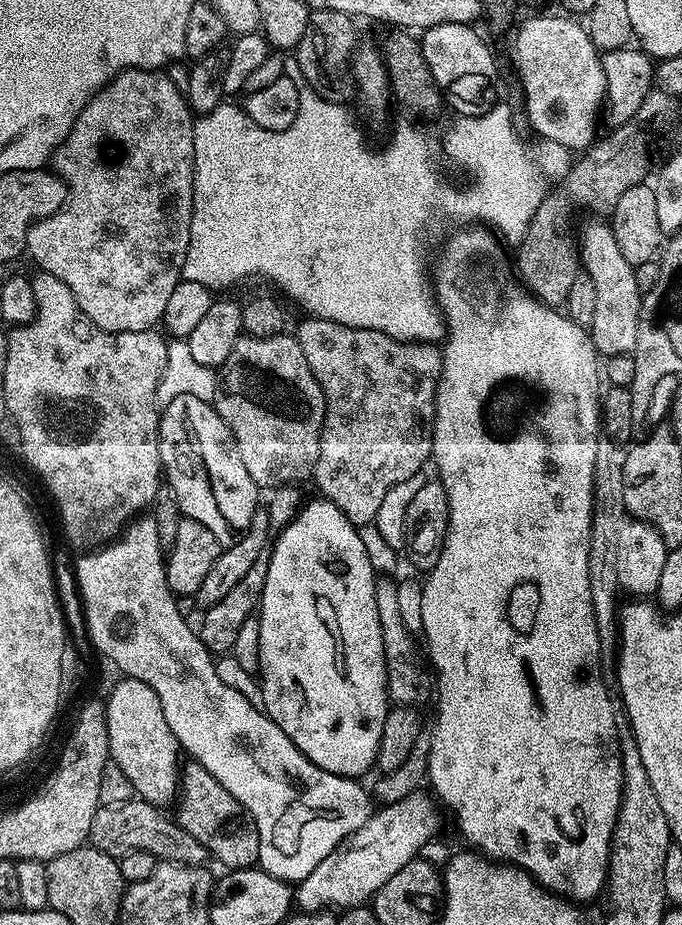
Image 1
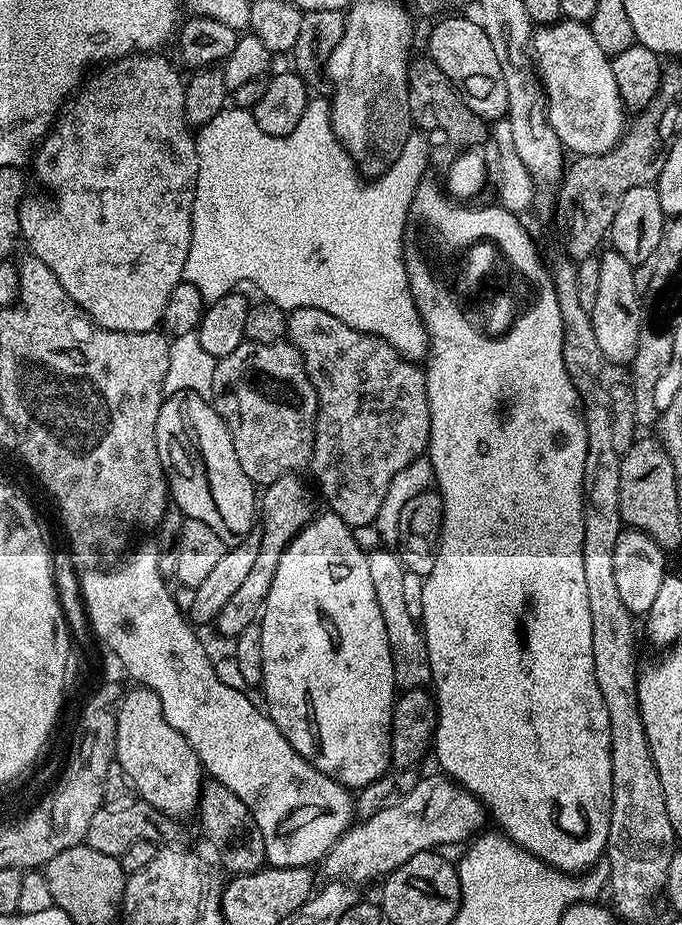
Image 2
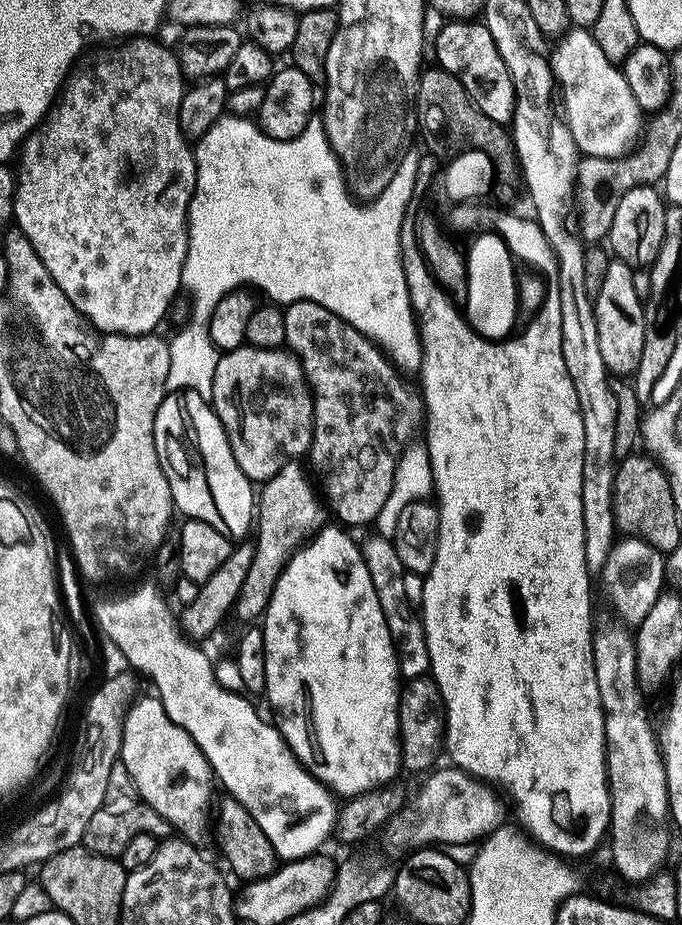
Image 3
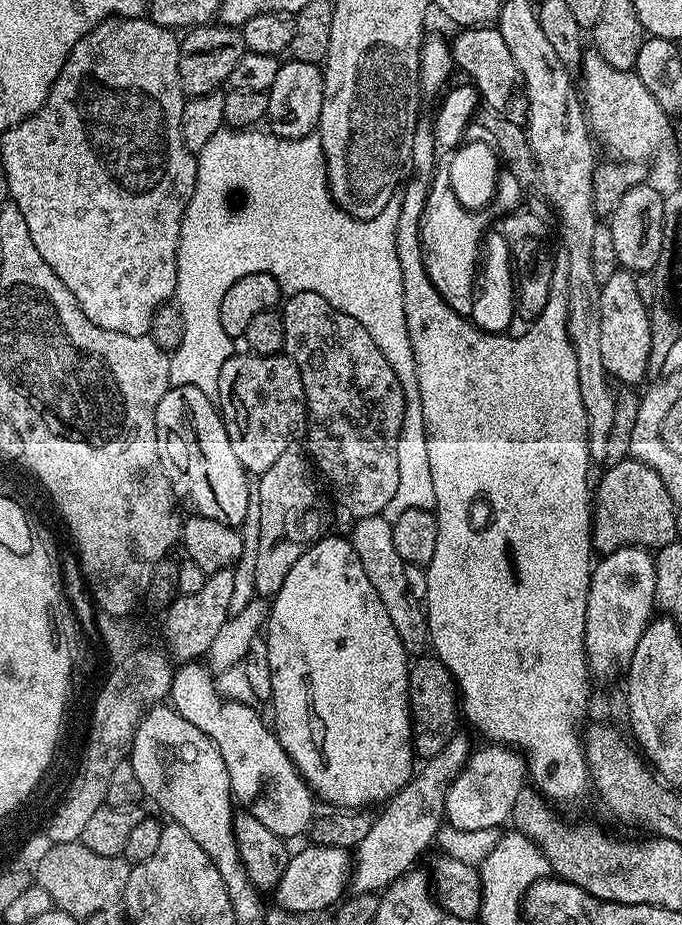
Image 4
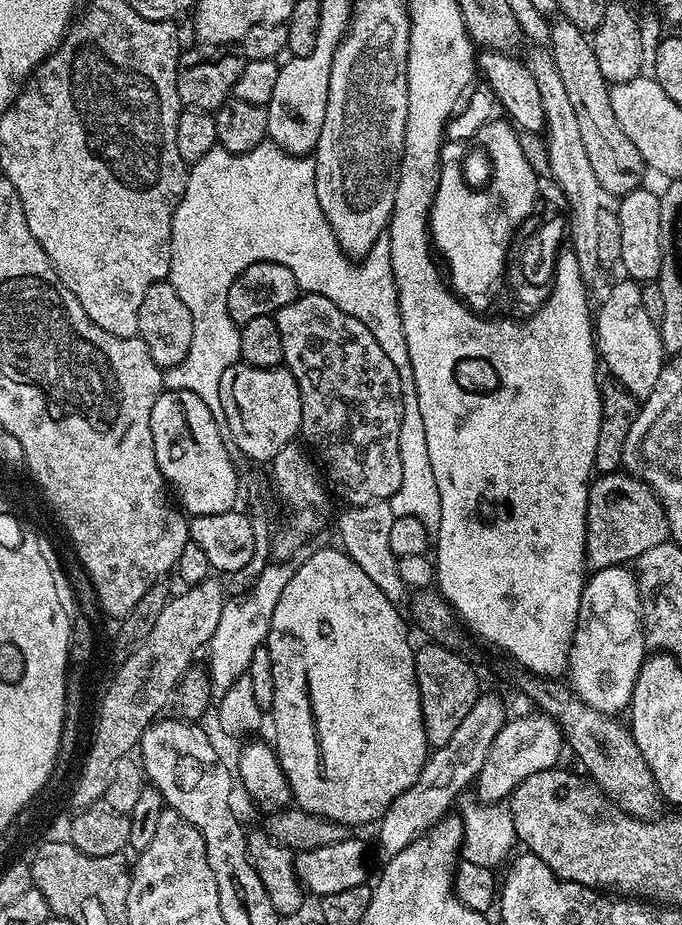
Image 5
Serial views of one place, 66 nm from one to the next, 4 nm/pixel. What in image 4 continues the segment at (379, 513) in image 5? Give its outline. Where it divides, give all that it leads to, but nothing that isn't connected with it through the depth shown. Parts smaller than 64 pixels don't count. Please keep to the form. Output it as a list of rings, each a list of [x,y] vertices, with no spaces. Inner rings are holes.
[[[381,514],[367,516],[353,523],[350,543],[358,554],[358,562],[362,562],[362,570],[366,570],[366,578],[370,586],[374,586],[374,594],[382,598],[382,606],[386,606],[386,614],[390,614],[390,622],[394,622],[394,630],[398,630],[398,638],[408,651],[409,657],[419,658],[429,651],[428,617],[421,601],[410,594],[410,586],[406,586],[406,565],[402,557],[394,550],[394,534],[392,520]]]

